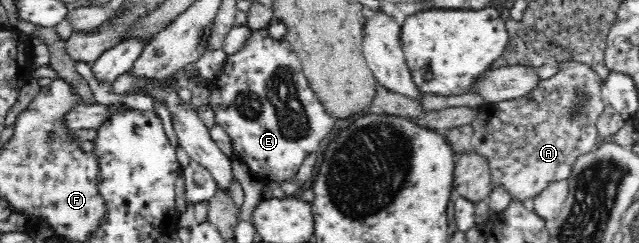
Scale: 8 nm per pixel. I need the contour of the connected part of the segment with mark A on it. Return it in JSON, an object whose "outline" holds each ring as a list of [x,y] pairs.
{"outline":[[[564,63],[556,65],[559,68],[558,72],[548,80],[543,81],[536,91],[533,91],[531,94],[520,99],[501,100],[493,103],[486,102],[481,108],[478,108],[478,112],[470,124],[473,128],[473,135],[471,136],[472,152],[482,157],[482,159],[488,163],[491,176],[489,184],[490,191],[502,188],[504,192],[508,192],[508,194],[510,194],[511,200],[515,200],[515,202],[522,203],[526,202],[526,200],[532,200],[532,198],[538,196],[551,182],[556,180],[567,180],[571,173],[572,164],[576,162],[576,158],[578,158],[580,154],[586,154],[586,152],[590,152],[592,148],[596,148],[596,138],[598,134],[597,120],[600,113],[605,109],[605,105],[602,102],[603,82],[598,79],[598,76],[594,75],[592,67],[585,64]]]}

